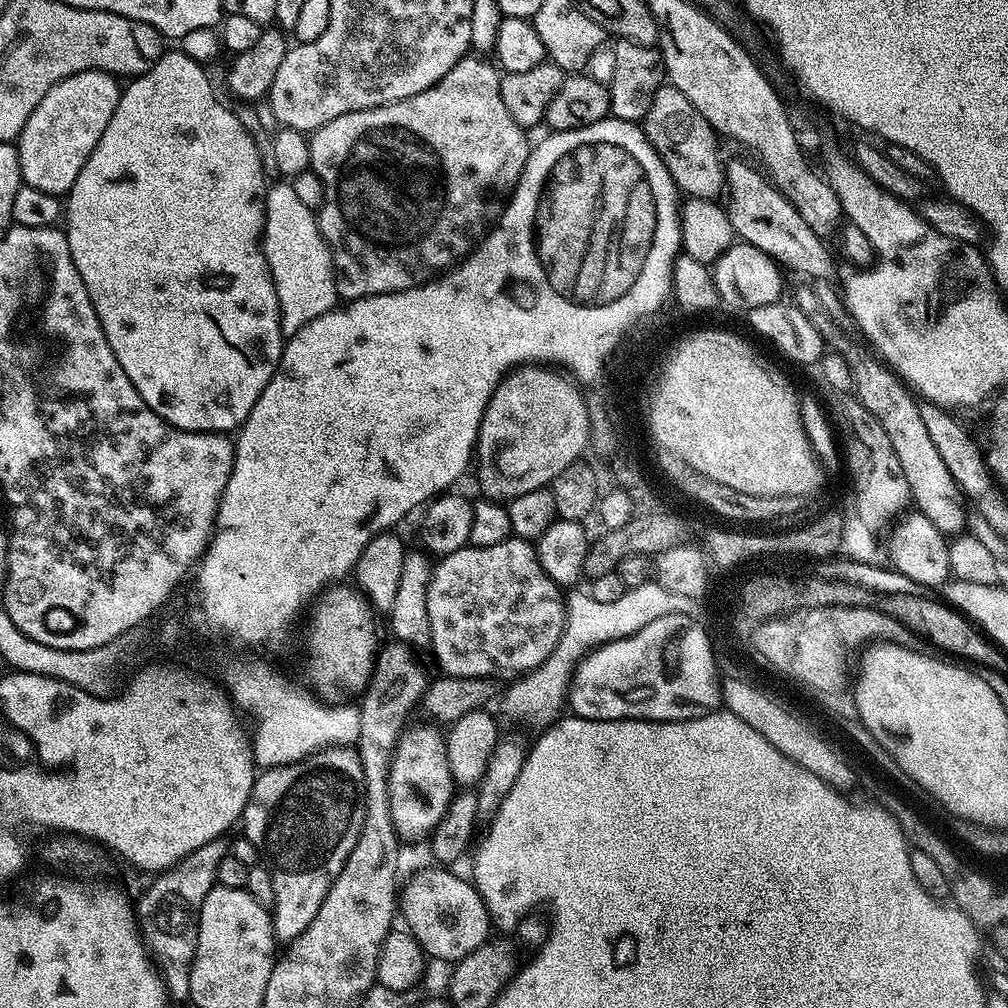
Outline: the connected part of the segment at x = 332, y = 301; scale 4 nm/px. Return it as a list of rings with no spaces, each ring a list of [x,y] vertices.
[[[280,182],[267,189],[264,198],[264,230],[262,233],[262,247],[268,269],[274,282],[276,297],[281,309],[288,308],[316,308],[312,310],[327,310],[335,308],[338,304],[336,295],[336,269],[332,262],[332,252],[324,241],[320,232],[320,221],[317,213],[312,212],[300,201],[300,196],[291,188],[291,183]]]

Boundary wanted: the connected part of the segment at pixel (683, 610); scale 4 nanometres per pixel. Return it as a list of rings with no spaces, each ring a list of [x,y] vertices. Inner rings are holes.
[[[655,582],[625,588],[622,598],[615,602],[594,602],[594,598],[590,598],[584,590],[569,592],[572,593],[567,593],[566,596],[564,629],[562,638],[558,638],[558,646],[554,646],[546,662],[513,679],[516,681],[505,692],[503,689],[498,700],[505,718],[521,724],[524,728],[548,728],[555,722],[556,708],[565,707],[566,704],[570,677],[574,671],[572,656],[583,657],[588,649],[606,644],[610,638],[632,636],[642,630],[642,626],[650,626],[654,618],[666,618],[666,614],[682,614],[693,618],[701,615],[701,605],[697,601],[682,598],[682,594],[670,594],[670,590]]]

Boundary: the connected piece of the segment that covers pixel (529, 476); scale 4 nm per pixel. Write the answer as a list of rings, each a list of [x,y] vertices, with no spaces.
[[[521,365],[518,368],[512,369],[505,376],[499,386],[496,387],[495,394],[488,400],[487,408],[484,411],[483,421],[480,424],[479,434],[477,436],[476,447],[476,467],[478,466],[478,486],[481,490],[480,494],[483,499],[492,500],[495,503],[508,503],[516,497],[521,497],[522,494],[529,493],[530,490],[536,490],[547,487],[558,474],[566,468],[566,466],[575,463],[584,448],[587,449],[589,443],[590,429],[588,425],[587,410],[585,408],[583,393],[578,392],[575,388],[577,385],[564,377],[554,373],[553,369],[541,365]]]

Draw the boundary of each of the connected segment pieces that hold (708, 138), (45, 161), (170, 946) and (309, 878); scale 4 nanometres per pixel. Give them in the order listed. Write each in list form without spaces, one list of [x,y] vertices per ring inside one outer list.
[[[661,86],[654,94],[654,102],[643,118],[642,127],[646,138],[662,158],[670,178],[685,197],[694,200],[719,201],[725,195],[726,164],[723,159],[720,161],[719,142],[721,143],[721,141],[718,139],[718,133],[710,126],[710,122],[706,122],[706,118],[702,118],[702,114],[698,114],[698,110],[694,110],[694,106],[690,102],[690,98],[686,98],[686,94],[682,94],[677,88],[671,86]]]
[[[90,70],[74,74],[49,90],[46,98],[38,102],[34,114],[30,114],[16,144],[24,184],[59,197],[72,189],[78,174],[82,174],[82,166],[86,166],[86,158],[94,154],[102,130],[114,118],[122,91],[121,85],[116,84],[119,84],[117,77],[112,73]]]
[[[221,838],[206,842],[206,846],[198,846],[194,854],[186,854],[186,858],[179,860],[173,868],[165,868],[145,890],[140,904],[138,900],[138,919],[143,935],[173,1001],[188,1000],[190,970],[198,946],[198,922],[202,902],[206,902],[206,894],[210,894],[210,890],[217,887],[218,866],[222,858],[230,854],[226,841],[227,839]]]
[[[327,746],[311,752],[292,764],[263,769],[252,785],[252,793],[244,807],[242,825],[248,840],[265,856],[266,867],[274,882],[272,929],[280,942],[290,942],[314,922],[318,906],[326,898],[330,886],[338,878],[364,821],[364,770],[360,753],[352,746]]]

